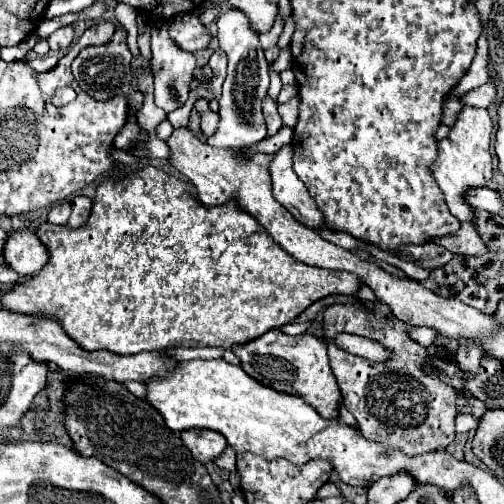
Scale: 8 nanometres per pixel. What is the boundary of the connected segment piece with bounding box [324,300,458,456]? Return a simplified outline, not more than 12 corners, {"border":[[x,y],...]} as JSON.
{"border":[[380,302],[324,310],[330,366],[362,436],[418,456],[454,440],[456,390],[422,372],[428,350]]}

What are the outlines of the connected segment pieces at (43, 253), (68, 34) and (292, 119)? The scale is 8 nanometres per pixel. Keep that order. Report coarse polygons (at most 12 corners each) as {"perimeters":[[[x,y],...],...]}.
{"perimeters":[[[12,232],[6,264],[22,278],[38,274],[48,250],[36,232]],[[72,26],[58,28],[50,38],[50,50],[64,50],[74,40]],[[298,94],[278,106],[284,124],[294,128],[298,122]]]}

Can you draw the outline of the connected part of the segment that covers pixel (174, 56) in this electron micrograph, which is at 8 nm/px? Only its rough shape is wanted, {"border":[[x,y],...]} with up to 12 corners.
{"border":[[152,26],[154,98],[168,114],[188,100],[196,58]]}

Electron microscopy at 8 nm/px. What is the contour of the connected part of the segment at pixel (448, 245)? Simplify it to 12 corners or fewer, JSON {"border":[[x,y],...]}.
{"border":[[472,222],[458,232],[432,238],[454,254],[484,254],[484,242]]}

